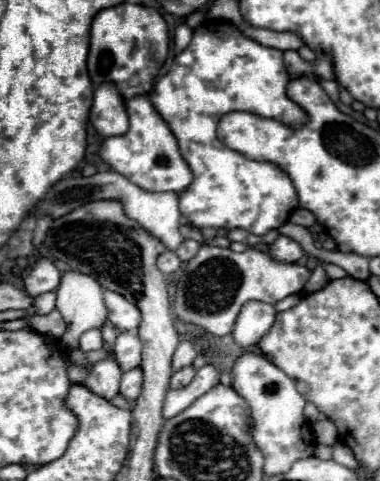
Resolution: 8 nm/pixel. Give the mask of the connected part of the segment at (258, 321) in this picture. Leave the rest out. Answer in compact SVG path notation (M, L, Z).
M247 302L237 316L233 326L233 340L245 348L253 350L261 338L271 330L275 322L275 308L265 302Z

